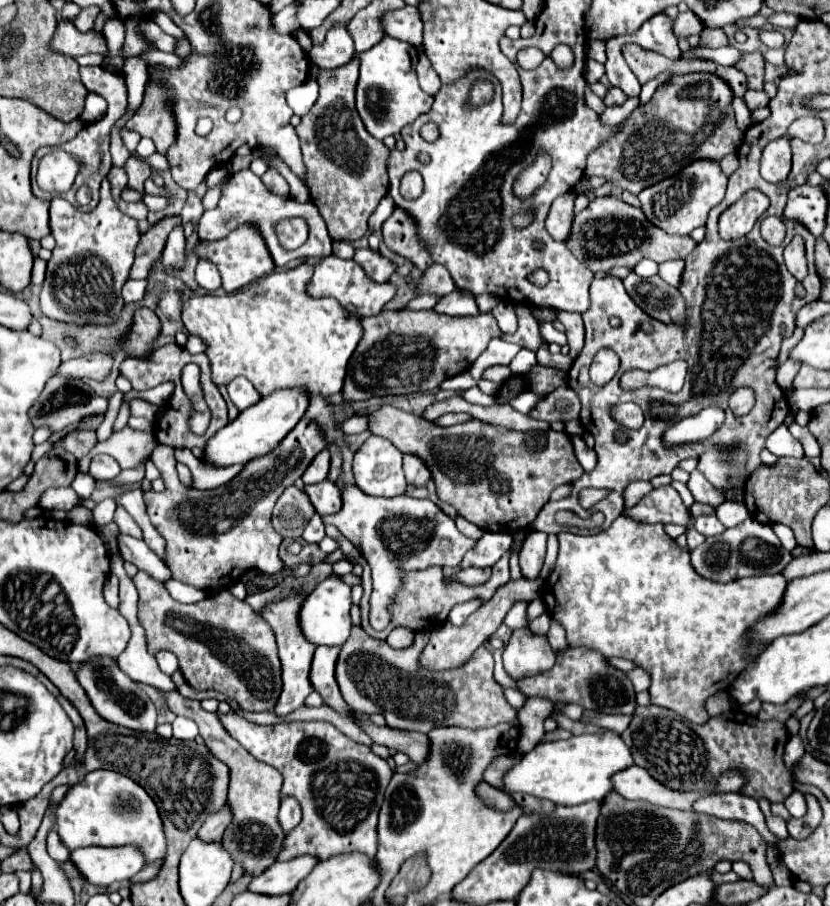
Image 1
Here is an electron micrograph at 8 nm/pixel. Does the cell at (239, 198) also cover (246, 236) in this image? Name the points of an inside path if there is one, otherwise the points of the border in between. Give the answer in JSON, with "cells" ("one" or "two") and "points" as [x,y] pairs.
{"cells":"two","points":[[219,241],[228,237],[230,232],[240,228],[241,225],[249,224],[259,232],[269,253]]}

